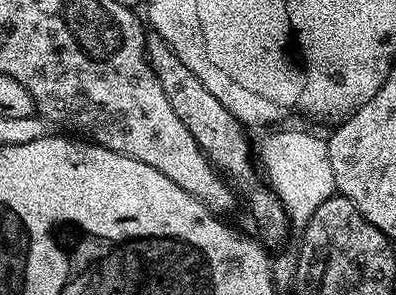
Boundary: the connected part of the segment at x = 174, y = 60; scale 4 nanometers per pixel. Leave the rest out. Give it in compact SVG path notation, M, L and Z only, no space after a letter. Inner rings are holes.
M152 34L148 38L145 50L149 65L153 73L157 73L157 81L161 81L161 89L165 89L165 98L169 100L173 113L181 117L181 125L185 125L185 129L193 133L197 145L220 172L229 179L231 177L247 184L247 189L251 192L251 215L259 226L258 238L268 248L275 249L287 235L288 215L278 196L262 182L258 183L261 179L257 174L256 160L253 158L253 145L251 149L251 143L247 140L248 128L234 113L225 109L225 105L221 105L221 101L217 101L217 97L213 97L213 93L209 93L205 85L201 85L201 81L197 81L193 69L189 69L189 65L185 65L185 61L181 61L181 57L177 57L177 53L173 53L173 49L167 46L159 35Z

